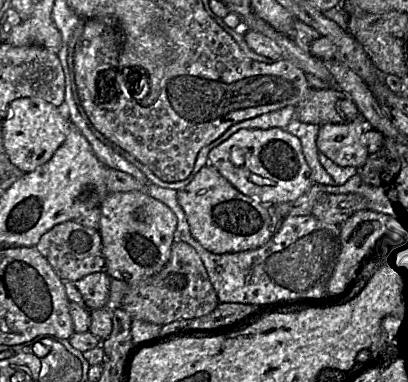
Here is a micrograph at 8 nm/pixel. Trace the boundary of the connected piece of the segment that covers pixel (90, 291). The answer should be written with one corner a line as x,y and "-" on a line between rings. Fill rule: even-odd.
107,272
91,273
76,281
63,281
67,298
88,312
109,302
111,277

